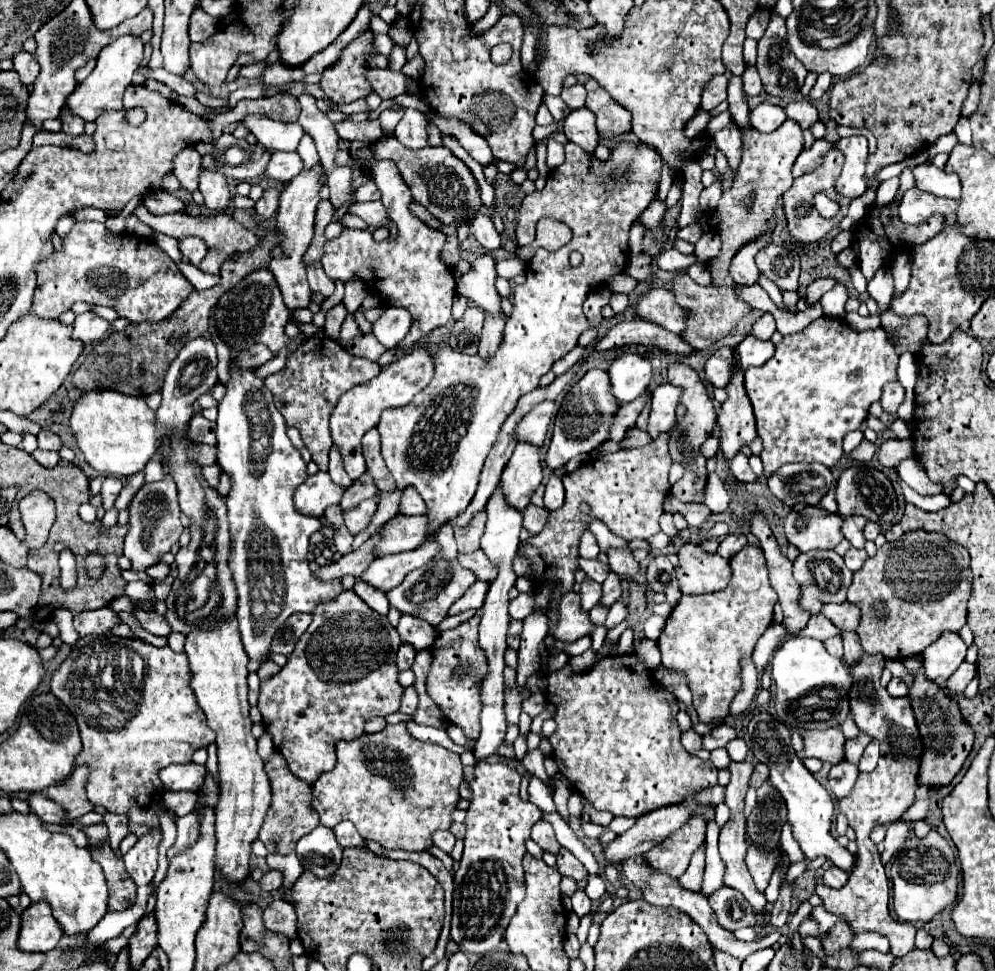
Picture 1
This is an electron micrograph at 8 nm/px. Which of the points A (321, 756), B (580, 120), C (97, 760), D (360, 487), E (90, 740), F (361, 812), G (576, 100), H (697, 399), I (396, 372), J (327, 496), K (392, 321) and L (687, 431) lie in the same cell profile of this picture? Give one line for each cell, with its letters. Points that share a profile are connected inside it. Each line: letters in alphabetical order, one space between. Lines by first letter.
A
B
C E
D
F
G
H L
I
J
K

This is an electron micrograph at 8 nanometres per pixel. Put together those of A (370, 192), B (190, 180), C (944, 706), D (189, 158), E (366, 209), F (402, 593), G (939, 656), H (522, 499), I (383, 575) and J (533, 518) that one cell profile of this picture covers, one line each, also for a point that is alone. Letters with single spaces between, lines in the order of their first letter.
A
B D
C
E
F
G
H
I
J

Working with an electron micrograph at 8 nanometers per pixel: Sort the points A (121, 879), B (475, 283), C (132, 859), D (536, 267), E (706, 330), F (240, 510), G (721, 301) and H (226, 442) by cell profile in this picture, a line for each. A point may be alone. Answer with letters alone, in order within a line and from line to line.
A
B
C
D
E G
F H

